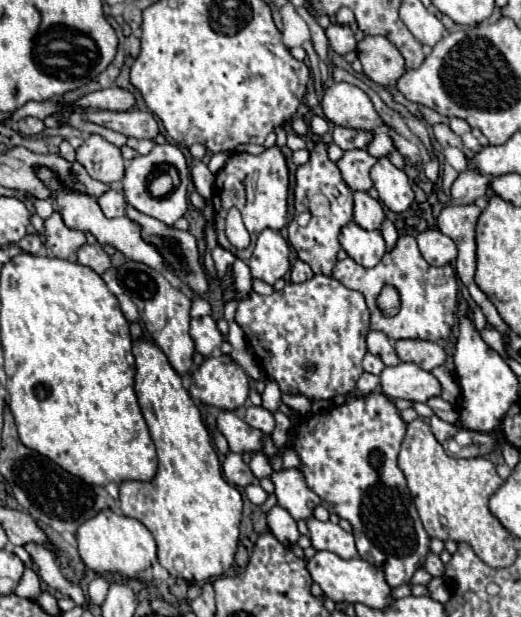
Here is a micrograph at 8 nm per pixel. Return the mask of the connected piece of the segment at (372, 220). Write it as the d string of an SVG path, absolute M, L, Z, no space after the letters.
M353 192L353 202L355 202L355 222L365 230L379 230L381 220L385 218L381 202L371 198L367 192Z

